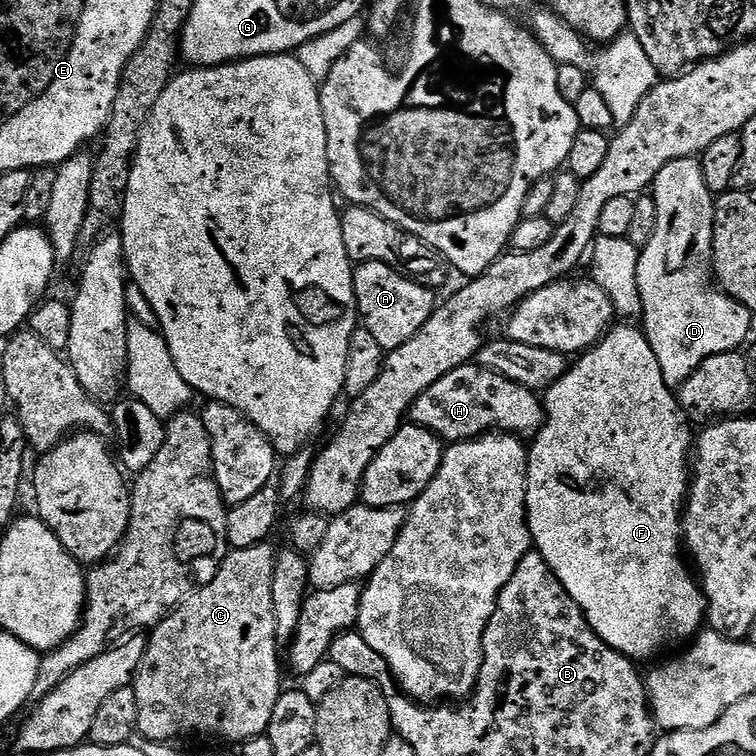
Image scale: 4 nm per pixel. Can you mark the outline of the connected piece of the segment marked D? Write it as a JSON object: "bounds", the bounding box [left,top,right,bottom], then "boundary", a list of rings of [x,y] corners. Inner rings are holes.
{"bounds":[638,159,754,390],"boundary":[[[699,159],[675,160],[662,166],[654,185],[654,195],[658,206],[658,226],[654,226],[654,238],[645,248],[640,249],[638,258],[638,294],[642,294],[642,331],[662,366],[662,378],[668,387],[676,390],[685,384],[714,354],[735,352],[745,347],[752,328],[754,314],[737,300],[731,300],[714,283],[712,271],[712,223],[714,222],[714,193],[706,186],[702,178],[702,166]]]}

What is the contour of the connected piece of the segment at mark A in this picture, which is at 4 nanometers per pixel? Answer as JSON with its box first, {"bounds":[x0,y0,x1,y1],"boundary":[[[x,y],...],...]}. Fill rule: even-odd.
{"bounds":[354,262,438,350],"boundary":[[[366,262],[355,265],[354,294],[356,295],[356,311],[362,326],[374,334],[378,346],[391,350],[402,346],[402,342],[410,342],[418,330],[426,326],[432,313],[438,307],[438,299],[429,285],[403,272],[396,272],[382,262]]]}

